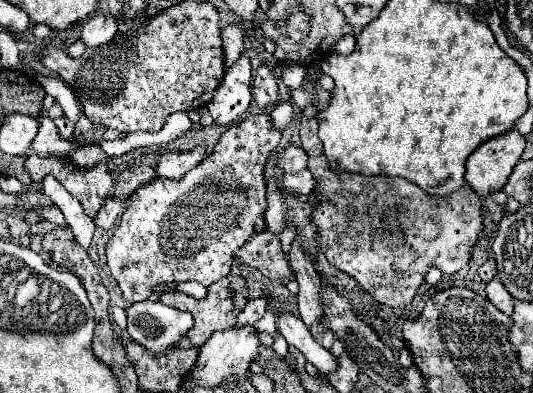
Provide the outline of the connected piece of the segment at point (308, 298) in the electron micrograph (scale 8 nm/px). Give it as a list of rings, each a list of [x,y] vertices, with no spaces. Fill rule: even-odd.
[[[297,238],[291,246],[291,268],[295,270],[295,280],[299,284],[299,294],[297,294],[297,306],[299,306],[299,316],[309,328],[311,336],[323,346],[331,348],[335,336],[329,332],[329,328],[321,328],[321,304],[319,304],[319,288],[321,288],[321,276],[309,264],[305,252],[301,250],[303,244]]]

